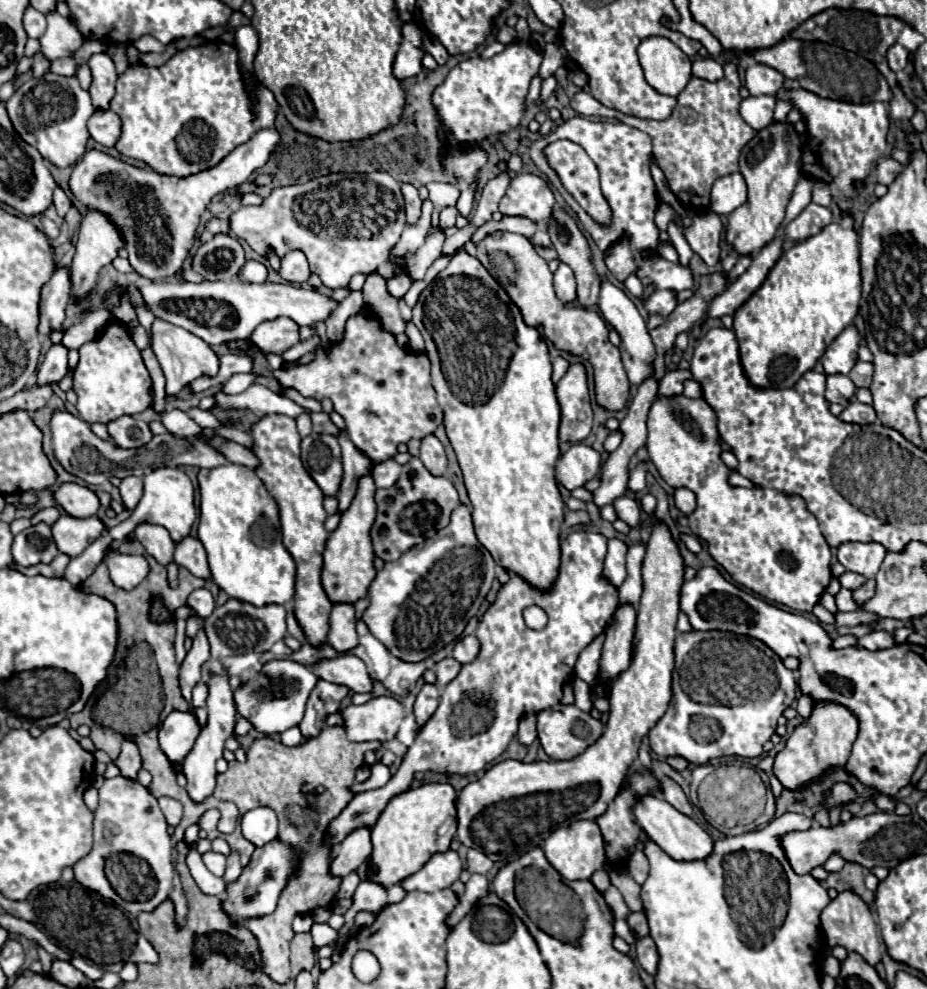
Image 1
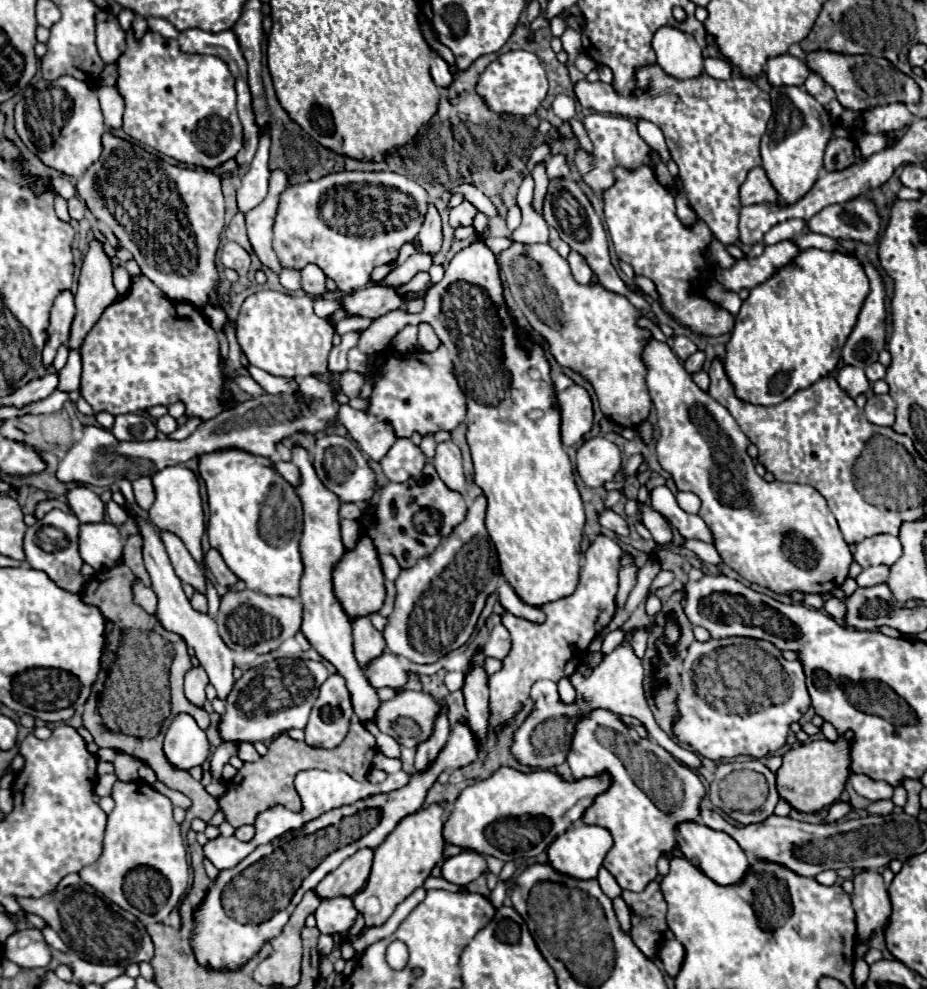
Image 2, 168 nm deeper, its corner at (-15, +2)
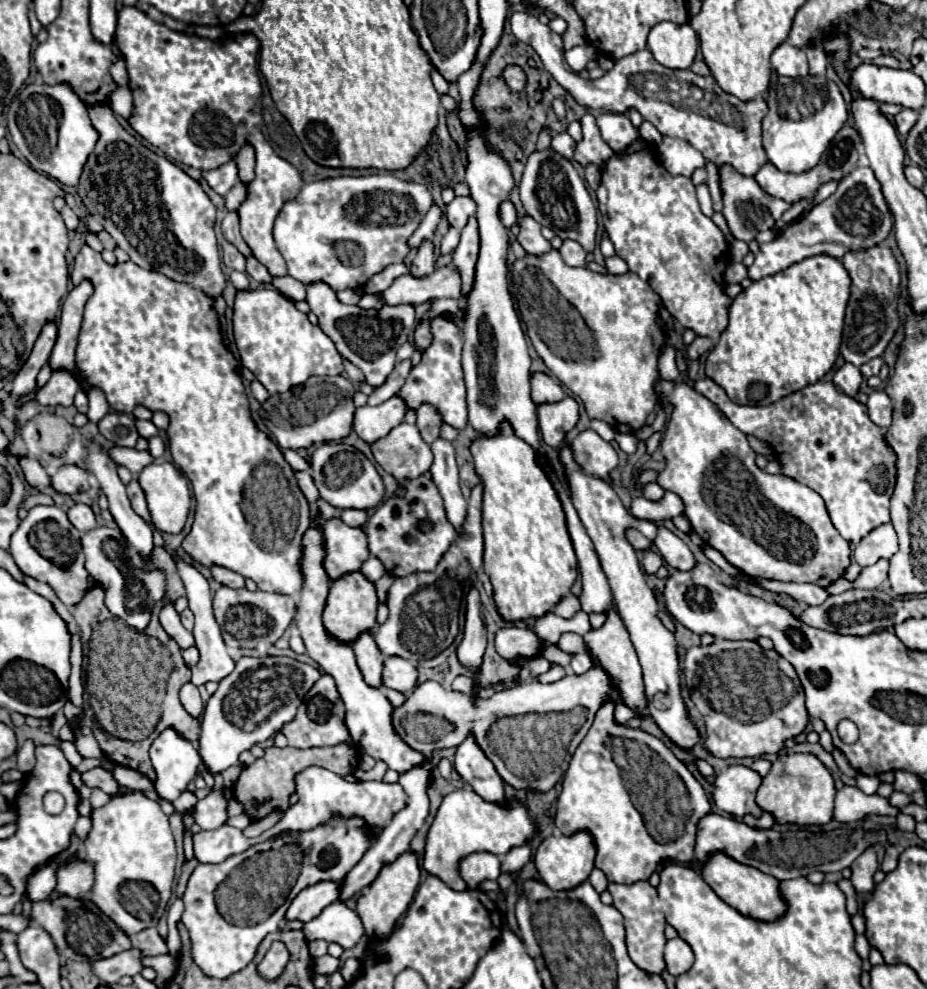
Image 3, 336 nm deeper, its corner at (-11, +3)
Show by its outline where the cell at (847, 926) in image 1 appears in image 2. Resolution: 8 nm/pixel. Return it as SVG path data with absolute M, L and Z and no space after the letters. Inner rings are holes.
M860 871L854 875L852 905L856 911L858 939L868 941L870 935L888 923L890 899L882 875L878 871Z

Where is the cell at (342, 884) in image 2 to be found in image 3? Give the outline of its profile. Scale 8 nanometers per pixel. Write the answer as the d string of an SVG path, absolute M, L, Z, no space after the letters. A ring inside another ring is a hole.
M324 880L324 882L318 882L318 884L304 888L304 892L300 892L300 896L296 896L296 900L292 900L292 904L286 912L286 918L290 918L290 920L296 918L302 922L312 920L328 904L332 904L340 898L342 882L344 880Z

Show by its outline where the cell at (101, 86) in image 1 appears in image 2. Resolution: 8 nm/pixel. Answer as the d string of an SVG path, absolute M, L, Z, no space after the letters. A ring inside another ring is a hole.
M110 9L96 13L96 47L104 63L116 63L126 47L126 33Z

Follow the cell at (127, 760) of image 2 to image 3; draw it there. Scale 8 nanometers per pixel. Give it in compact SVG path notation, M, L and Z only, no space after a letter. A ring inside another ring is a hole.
M102 766L84 772L84 774L82 774L82 780L84 780L86 786L90 786L90 788L98 786L98 788L102 788L106 794L110 794L110 796L114 796L114 794L118 792L118 788L120 788L120 784L116 782L114 774L112 774L110 770L102 768Z

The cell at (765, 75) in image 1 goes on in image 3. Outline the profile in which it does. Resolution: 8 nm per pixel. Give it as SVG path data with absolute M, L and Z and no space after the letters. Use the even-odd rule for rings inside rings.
M788 42L780 44L772 52L770 62L772 62L772 68L776 70L776 74L780 74L780 76L790 76L790 78L808 76L806 54L800 52L800 48L792 48Z

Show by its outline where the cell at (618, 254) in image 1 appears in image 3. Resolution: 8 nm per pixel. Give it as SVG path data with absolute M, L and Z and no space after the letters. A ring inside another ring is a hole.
M648 148L634 152L626 158L610 158L602 168L602 182L598 188L598 208L604 220L604 230L612 240L616 254L626 260L628 268L660 296L666 310L684 326L696 332L696 336L708 336L718 340L728 326L728 308L732 300L724 292L724 268L730 262L728 244L716 228L716 224L702 214L696 190L690 178L668 176L658 162L658 156Z

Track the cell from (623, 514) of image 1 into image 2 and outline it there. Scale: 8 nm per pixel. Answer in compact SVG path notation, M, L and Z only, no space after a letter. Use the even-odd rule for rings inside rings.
M642 505L640 511L644 513L642 523L652 533L654 541L658 545L670 545L672 543L672 527L670 527L670 523L658 511L654 511L650 505Z

